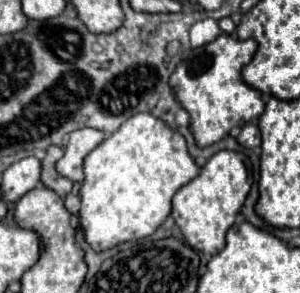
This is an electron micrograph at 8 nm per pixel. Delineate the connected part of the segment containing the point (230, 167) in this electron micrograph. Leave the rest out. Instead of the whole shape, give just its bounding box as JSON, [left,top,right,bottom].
[172,150,252,254]

